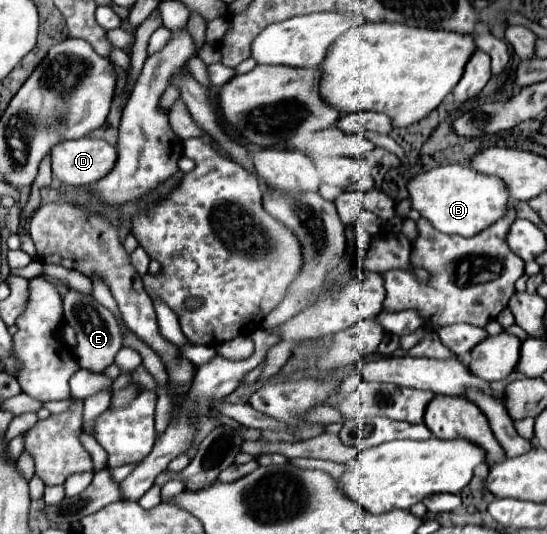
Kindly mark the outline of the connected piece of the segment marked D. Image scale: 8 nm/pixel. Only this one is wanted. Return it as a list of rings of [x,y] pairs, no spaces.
[[[81,137],[51,149],[51,167],[63,185],[85,187],[103,179],[117,163],[117,149],[103,139]]]

